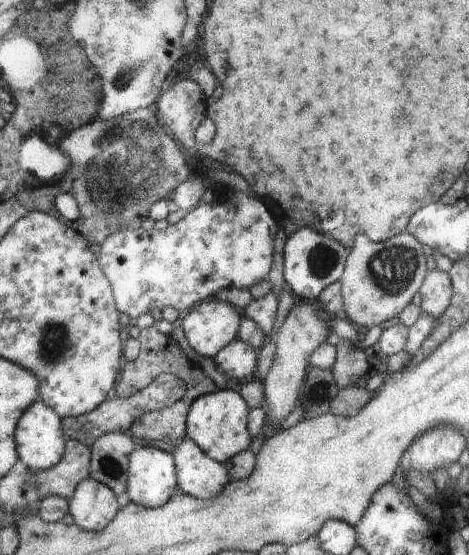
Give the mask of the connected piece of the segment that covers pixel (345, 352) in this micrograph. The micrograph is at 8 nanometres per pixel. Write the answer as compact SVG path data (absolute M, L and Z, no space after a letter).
M336 338L334 343L337 358L331 370L334 372L335 382L339 389L356 385L358 379L367 376L369 372L364 349L356 348L356 343L352 340Z

